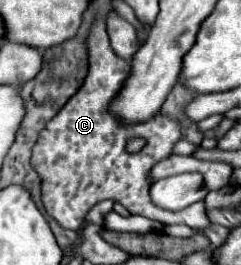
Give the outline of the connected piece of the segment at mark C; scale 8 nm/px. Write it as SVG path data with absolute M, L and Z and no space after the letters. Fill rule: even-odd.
M101 19L95 21L87 45L89 75L71 101L67 101L67 105L39 133L39 139L33 147L31 165L41 175L41 193L47 213L55 217L61 227L77 231L83 223L83 217L95 203L111 199L121 203L131 215L143 215L165 225L185 223L189 227L209 227L211 221L205 213L203 201L197 201L181 211L167 211L151 201L149 173L155 163L173 155L173 147L181 139L181 127L177 121L171 121L161 113L139 125L119 123L119 119L109 111L109 105L115 99L115 93L119 93L123 87L123 81L127 81L131 63L113 53L105 23ZM135 135L147 139L147 147L135 155L129 155L125 151L125 143Z

